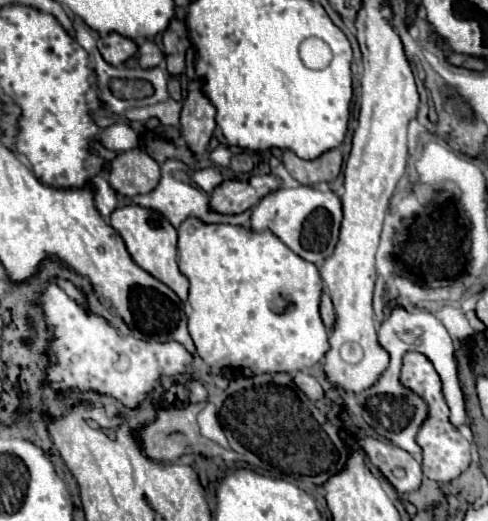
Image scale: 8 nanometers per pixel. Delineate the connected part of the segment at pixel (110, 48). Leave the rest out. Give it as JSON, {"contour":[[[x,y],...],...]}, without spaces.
{"contour":[[[109,33],[107,37],[101,37],[97,41],[97,47],[99,47],[99,53],[103,55],[103,59],[113,65],[121,65],[137,51],[137,45],[119,33]]]}

